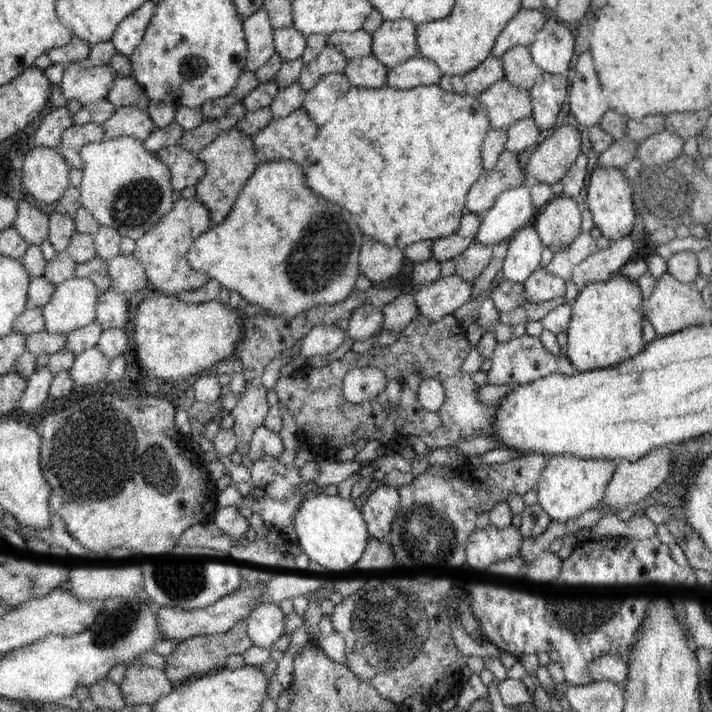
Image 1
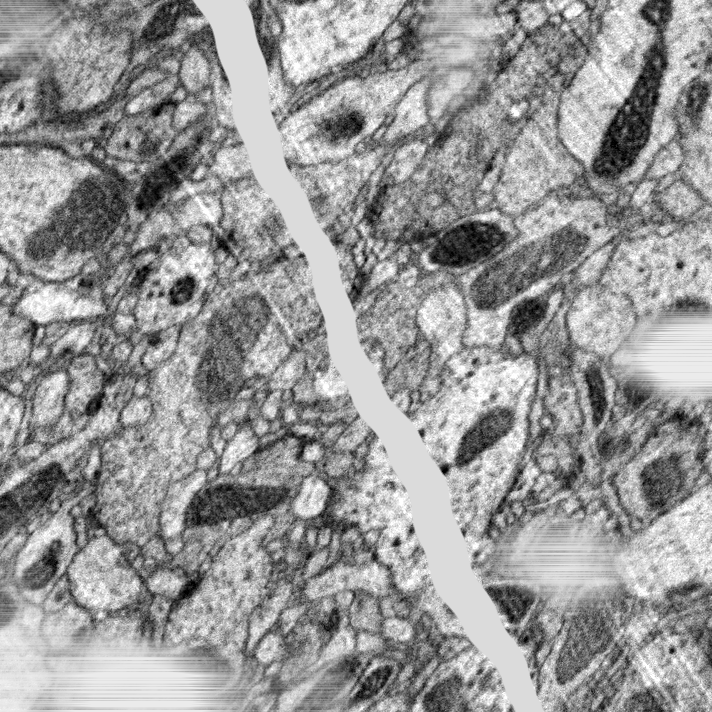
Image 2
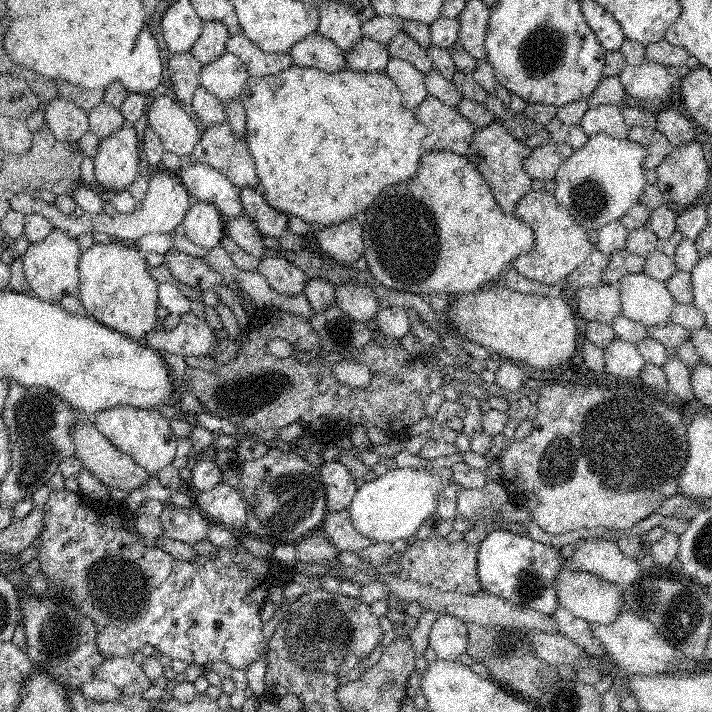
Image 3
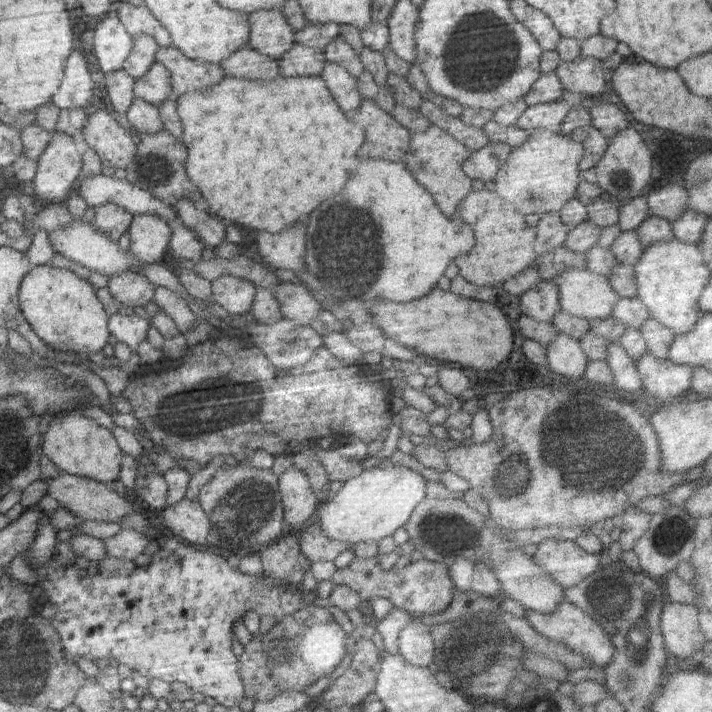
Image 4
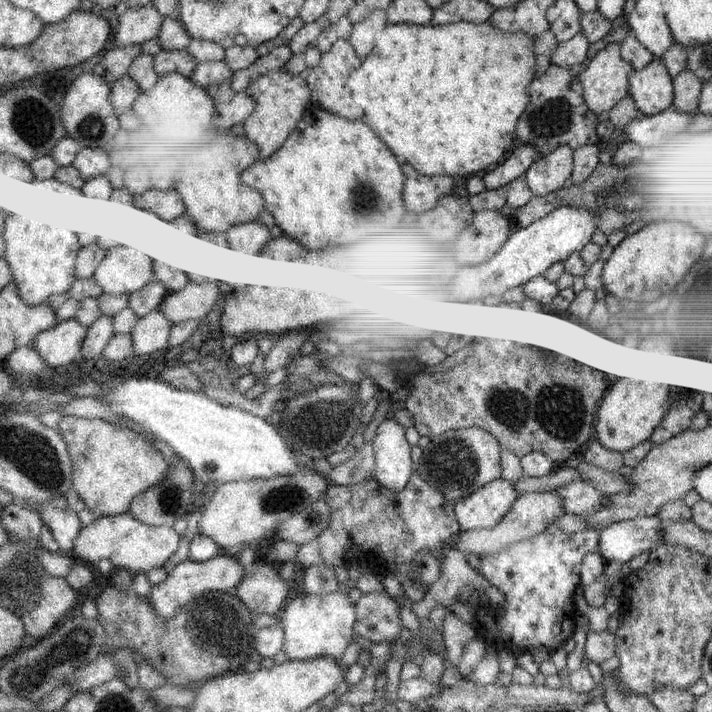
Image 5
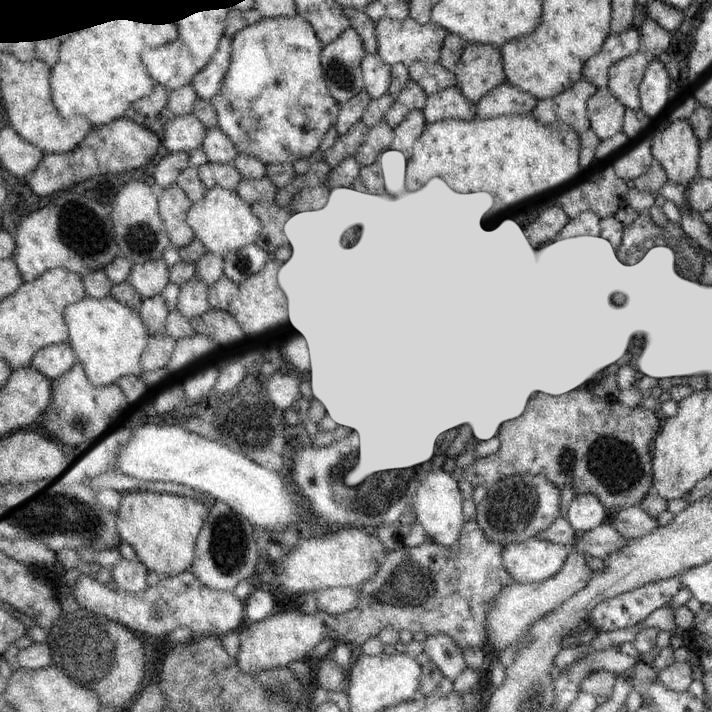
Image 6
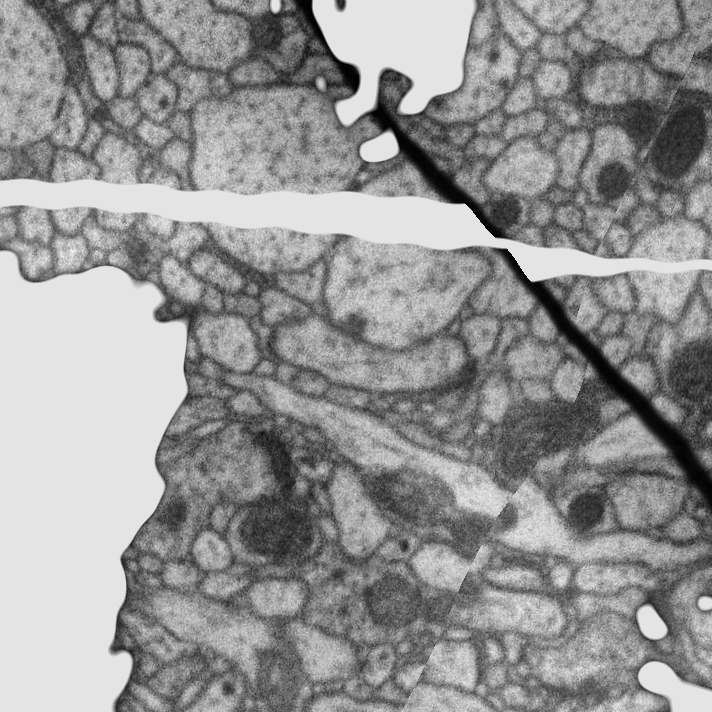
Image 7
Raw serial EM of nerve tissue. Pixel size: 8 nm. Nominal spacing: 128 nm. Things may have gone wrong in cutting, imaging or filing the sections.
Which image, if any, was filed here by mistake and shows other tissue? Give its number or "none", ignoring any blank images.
2

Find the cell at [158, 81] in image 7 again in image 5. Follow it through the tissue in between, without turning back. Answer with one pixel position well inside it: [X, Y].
[563, 18]

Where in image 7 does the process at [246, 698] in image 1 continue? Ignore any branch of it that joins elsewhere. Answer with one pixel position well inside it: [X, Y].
[453, 664]

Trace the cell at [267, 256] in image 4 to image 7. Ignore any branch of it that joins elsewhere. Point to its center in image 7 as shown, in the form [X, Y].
[308, 286]

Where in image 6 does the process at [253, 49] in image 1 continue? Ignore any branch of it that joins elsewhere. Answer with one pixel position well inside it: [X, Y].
[340, 63]

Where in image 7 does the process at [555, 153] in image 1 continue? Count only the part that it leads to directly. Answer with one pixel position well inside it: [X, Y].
[120, 164]

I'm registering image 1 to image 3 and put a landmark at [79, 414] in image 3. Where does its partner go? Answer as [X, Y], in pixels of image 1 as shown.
[639, 458]

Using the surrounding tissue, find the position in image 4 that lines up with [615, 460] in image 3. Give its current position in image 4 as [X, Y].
[572, 461]

